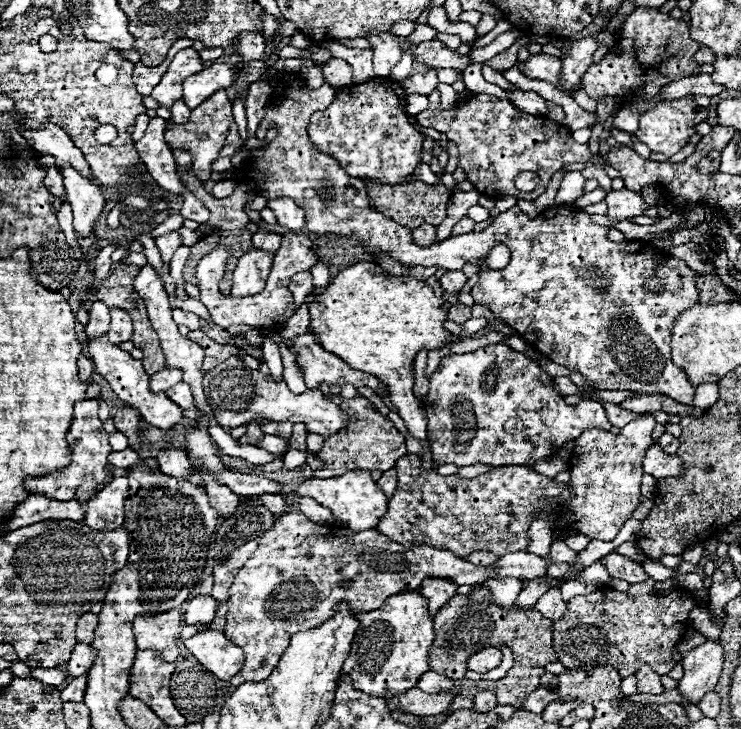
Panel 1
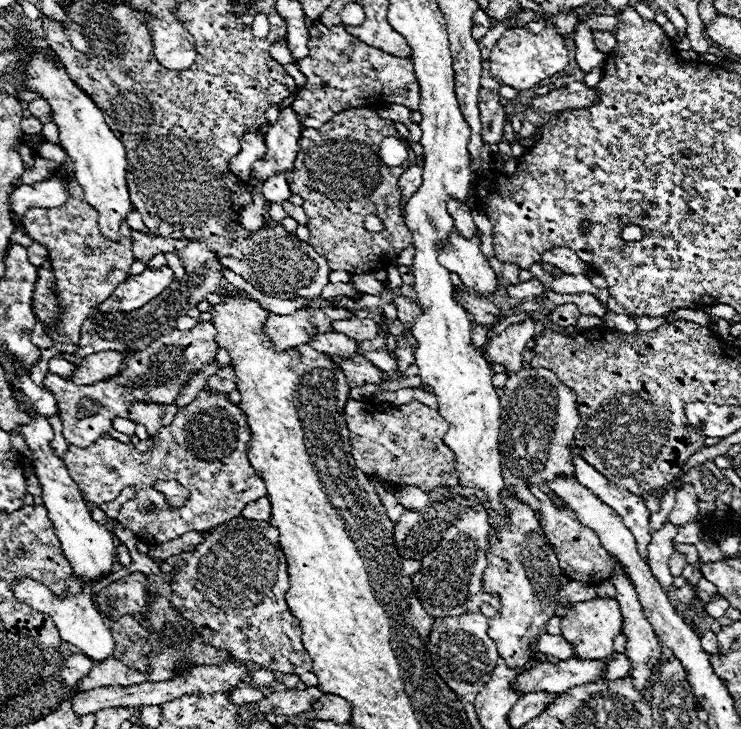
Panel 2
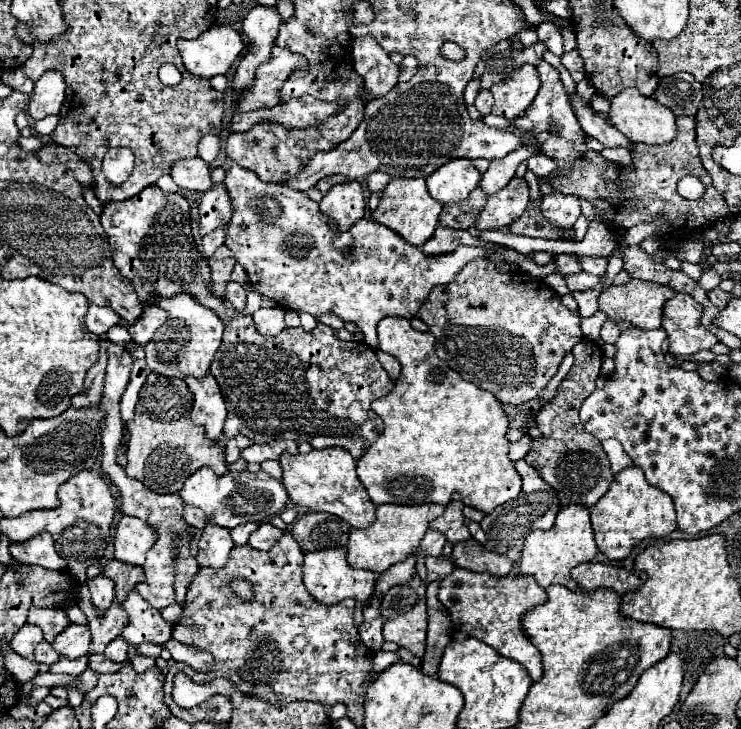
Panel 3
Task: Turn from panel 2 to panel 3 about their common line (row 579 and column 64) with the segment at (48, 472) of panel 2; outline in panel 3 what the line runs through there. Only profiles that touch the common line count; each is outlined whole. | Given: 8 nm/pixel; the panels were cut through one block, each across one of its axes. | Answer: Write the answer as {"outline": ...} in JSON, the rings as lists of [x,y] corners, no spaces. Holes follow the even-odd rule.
{"outline":[[[46,70],[34,84],[28,104],[28,114],[34,120],[42,120],[50,114],[60,114],[64,100],[66,100],[66,82],[62,72]]]}

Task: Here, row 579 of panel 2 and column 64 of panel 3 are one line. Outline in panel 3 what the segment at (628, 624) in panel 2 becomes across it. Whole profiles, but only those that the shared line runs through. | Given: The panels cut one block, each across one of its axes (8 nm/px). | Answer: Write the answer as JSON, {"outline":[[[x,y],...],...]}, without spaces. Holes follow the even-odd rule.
{"outline":[[[30,608],[28,622],[34,626],[40,626],[44,632],[44,640],[54,642],[54,638],[70,624],[68,616],[60,608]]]}

